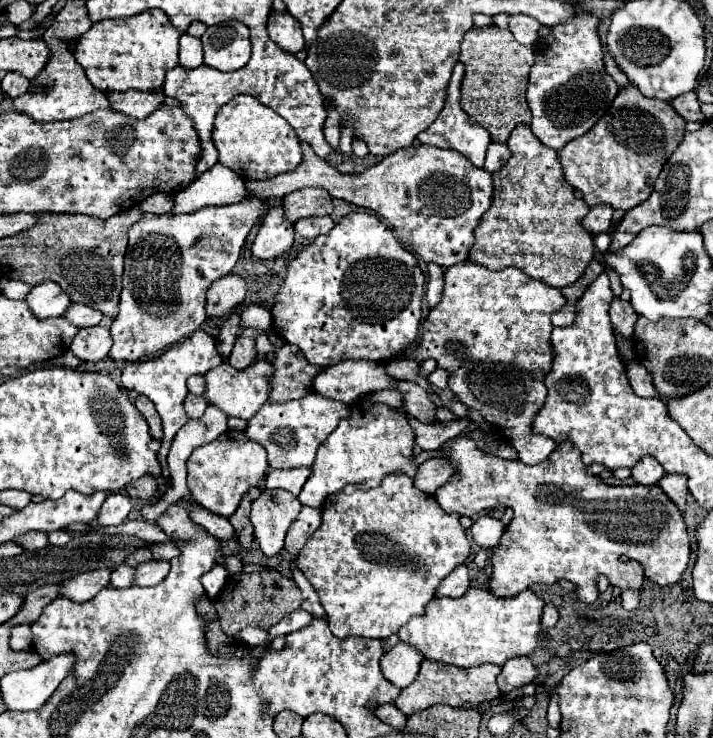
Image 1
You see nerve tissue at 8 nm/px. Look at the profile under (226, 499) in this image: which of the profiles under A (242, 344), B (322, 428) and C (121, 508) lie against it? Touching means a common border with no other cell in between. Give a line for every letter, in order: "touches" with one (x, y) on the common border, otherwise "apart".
A: apart
B: touches (260, 445)
C: apart

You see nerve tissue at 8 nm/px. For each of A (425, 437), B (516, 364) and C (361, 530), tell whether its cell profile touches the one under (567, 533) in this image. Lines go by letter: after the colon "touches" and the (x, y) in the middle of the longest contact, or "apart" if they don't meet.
A: touches (444, 442)
B: touches (537, 463)
C: touches (444, 509)

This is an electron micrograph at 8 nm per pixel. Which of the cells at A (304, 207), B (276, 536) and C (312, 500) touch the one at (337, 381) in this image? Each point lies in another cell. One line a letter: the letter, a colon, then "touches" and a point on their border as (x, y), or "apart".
A: apart
B: apart
C: touches (358, 397)

